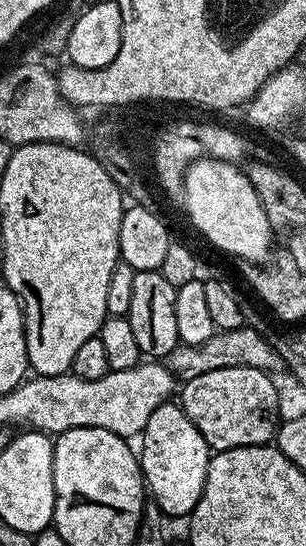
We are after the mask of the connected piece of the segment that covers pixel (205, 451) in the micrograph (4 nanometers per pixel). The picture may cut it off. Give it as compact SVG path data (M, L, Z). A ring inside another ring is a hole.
M173 401L160 404L140 435L140 465L145 489L163 515L185 519L194 513L196 504L204 492L212 451L210 445L200 436L196 424L188 420L181 405Z

